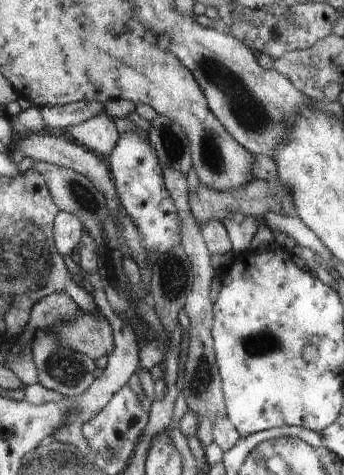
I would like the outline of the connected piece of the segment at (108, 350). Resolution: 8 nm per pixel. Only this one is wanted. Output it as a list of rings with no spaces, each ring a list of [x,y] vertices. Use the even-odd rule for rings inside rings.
[[[80,310],[76,320],[64,324],[62,328],[52,328],[58,334],[60,344],[96,360],[100,356],[112,354],[115,340],[111,324],[98,312],[86,314]]]

